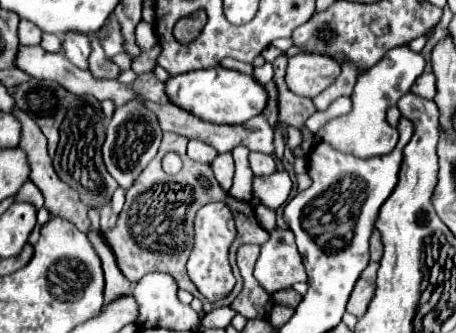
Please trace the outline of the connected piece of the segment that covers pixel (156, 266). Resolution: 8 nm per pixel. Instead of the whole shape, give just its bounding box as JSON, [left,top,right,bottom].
[105,132,269,298]

